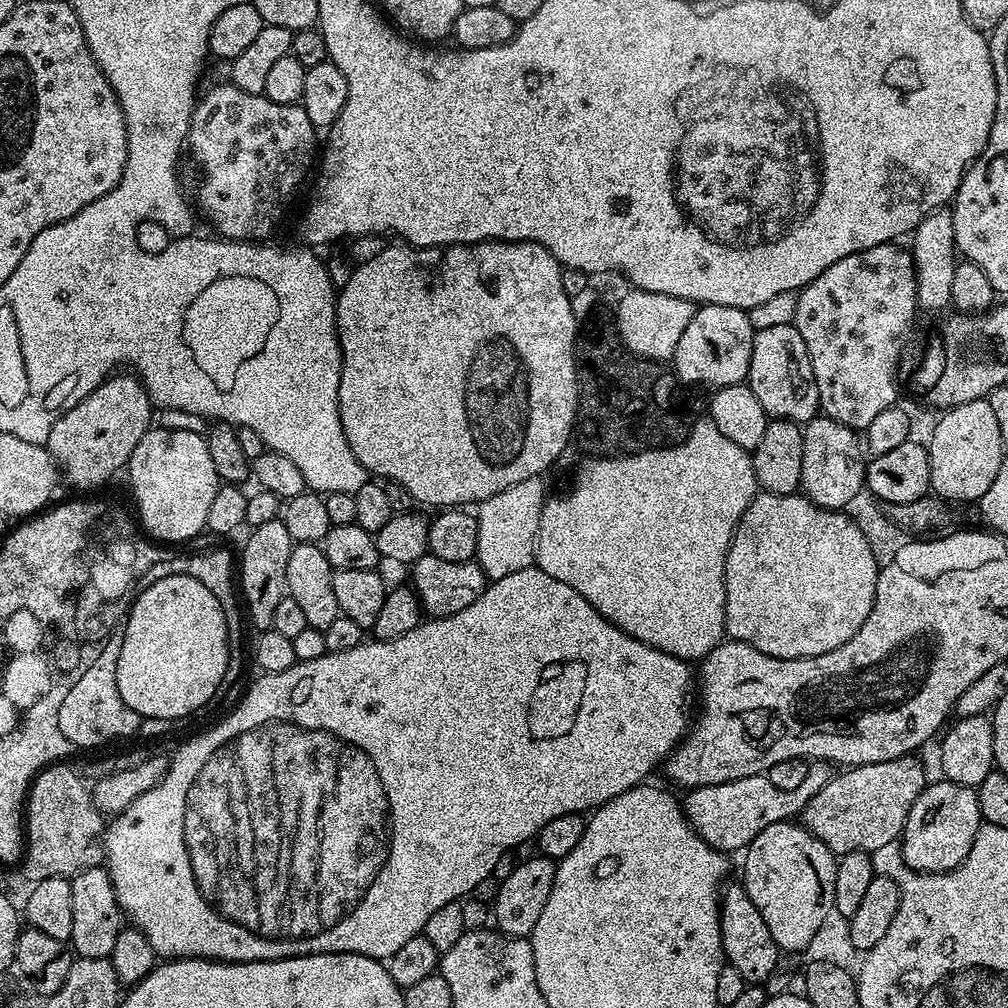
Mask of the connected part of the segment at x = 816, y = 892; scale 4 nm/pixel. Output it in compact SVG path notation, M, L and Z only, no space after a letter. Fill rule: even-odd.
M791 819L778 821L766 826L748 843L744 856L744 877L742 883L746 894L750 894L750 902L758 906L758 914L766 921L770 930L770 938L785 953L803 953L808 943L817 933L819 926L829 923L834 912L834 874L837 857L814 834L810 834L803 823Z

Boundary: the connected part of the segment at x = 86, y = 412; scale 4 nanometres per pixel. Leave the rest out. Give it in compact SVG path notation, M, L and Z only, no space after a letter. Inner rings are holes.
M113 374L92 391L74 410L66 410L54 422L46 441L57 469L76 488L100 488L116 471L127 465L134 446L153 427L154 405L148 390L135 375Z

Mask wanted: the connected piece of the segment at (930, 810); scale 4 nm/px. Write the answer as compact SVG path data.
M943 778L937 780L937 784L929 783L924 787L922 794L918 794L914 806L910 806L904 835L899 841L900 853L904 855L905 864L916 872L948 872L952 868L957 868L970 854L982 823L976 789L955 784Z

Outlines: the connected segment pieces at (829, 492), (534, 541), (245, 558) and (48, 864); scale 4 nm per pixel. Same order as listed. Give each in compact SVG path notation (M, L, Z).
M815 416L808 421L803 427L803 454L802 454L802 478L800 479L800 488L803 495L807 496L808 500L814 502L818 507L828 511L841 511L846 503L863 491L865 487L864 473L866 464L864 457L862 458L862 446L857 436L857 433L841 423L834 422L825 416Z
M539 477L518 482L480 502L476 512L479 530L475 557L491 581L514 576L518 570L533 565L538 548L541 510L546 499L541 483L543 481Z
M277 518L270 522L262 522L262 526L251 529L247 533L248 541L244 544L244 553L238 556L238 588L242 593L243 603L246 606L247 619L253 620L257 624L257 629L267 630L272 626L274 618L274 610L278 606L278 602L282 602L282 598L286 594L284 583L286 582L286 562L290 562L290 550L293 542L290 534L286 531L283 519Z
M57 762L41 769L29 785L24 819L26 843L20 867L22 866L25 878L32 884L45 881L46 878L71 878L93 863L96 852L98 854L98 843L106 826L103 813L96 808L91 789L84 778L75 769L73 771L66 765L67 763Z

